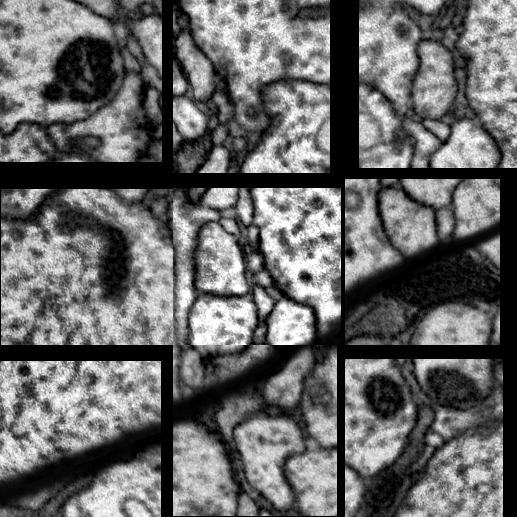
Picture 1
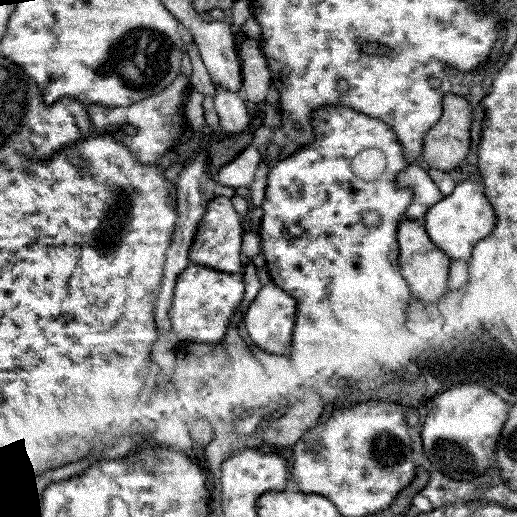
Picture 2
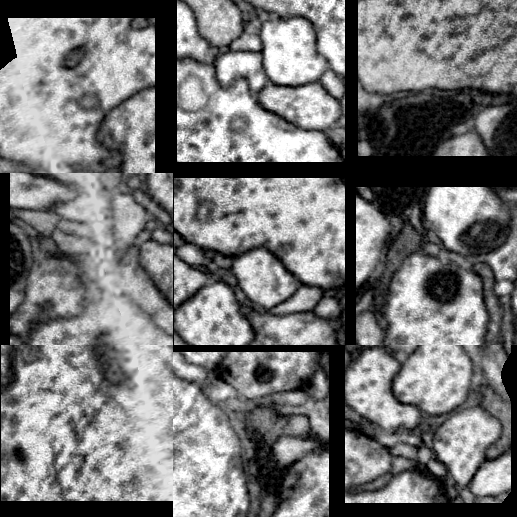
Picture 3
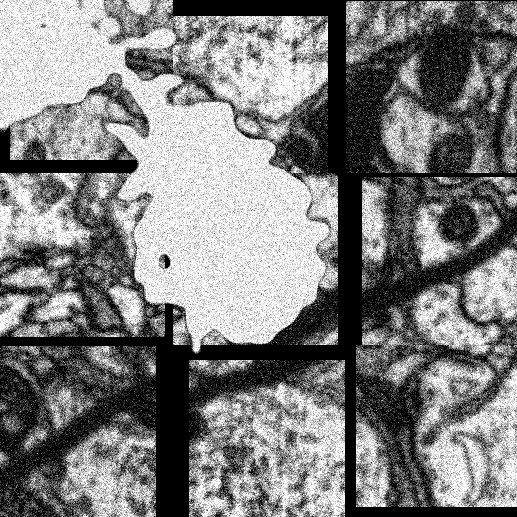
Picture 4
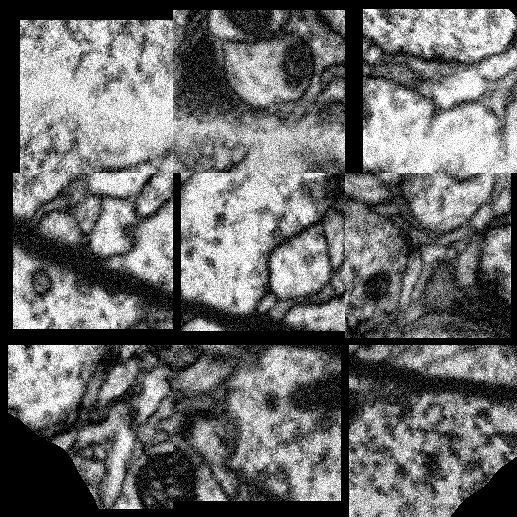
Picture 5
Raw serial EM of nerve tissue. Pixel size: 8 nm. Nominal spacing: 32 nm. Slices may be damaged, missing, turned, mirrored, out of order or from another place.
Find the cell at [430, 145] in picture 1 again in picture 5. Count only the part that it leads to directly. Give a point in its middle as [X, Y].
[110, 237]

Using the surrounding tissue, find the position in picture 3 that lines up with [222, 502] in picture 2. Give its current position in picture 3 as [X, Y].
[377, 425]

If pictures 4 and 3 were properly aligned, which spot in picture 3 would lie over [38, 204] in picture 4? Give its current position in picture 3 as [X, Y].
[69, 106]

